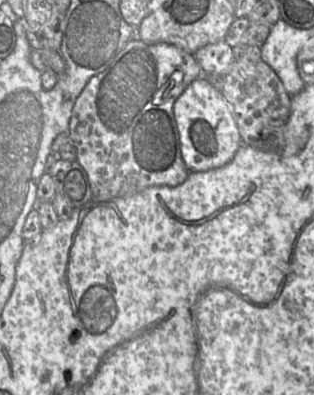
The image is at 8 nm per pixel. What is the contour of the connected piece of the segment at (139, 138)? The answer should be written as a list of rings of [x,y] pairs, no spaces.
[[[139,38],[130,39],[119,54],[111,61],[101,73],[93,76],[78,96],[73,106],[69,124],[70,139],[77,150],[76,161],[85,169],[92,191],[92,200],[109,201],[125,198],[151,187],[176,187],[184,183],[190,175],[190,171],[184,164],[181,156],[179,132],[174,117],[174,104],[188,85],[202,76],[200,65],[194,54],[190,54],[179,47],[166,43],[148,44]]]

